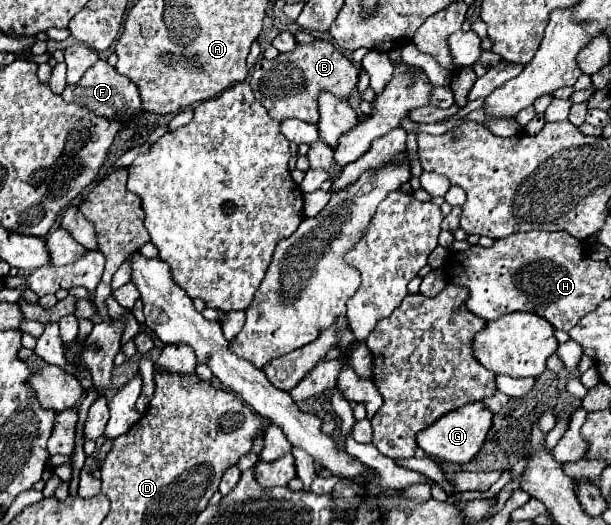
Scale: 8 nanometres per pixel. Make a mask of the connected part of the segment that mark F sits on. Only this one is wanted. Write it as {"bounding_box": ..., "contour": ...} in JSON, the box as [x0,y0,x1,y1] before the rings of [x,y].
{"bounding_box":[63,61,147,127],"contour":[[[97,61],[93,67],[87,69],[87,73],[79,79],[75,85],[67,85],[63,91],[63,99],[75,105],[85,105],[91,113],[97,117],[107,117],[109,121],[119,121],[123,127],[127,125],[139,125],[143,121],[143,115],[147,113],[143,109],[143,99],[139,97],[139,91],[135,91],[135,85],[127,81],[127,77],[119,75],[115,67],[111,67],[107,61]]]}

